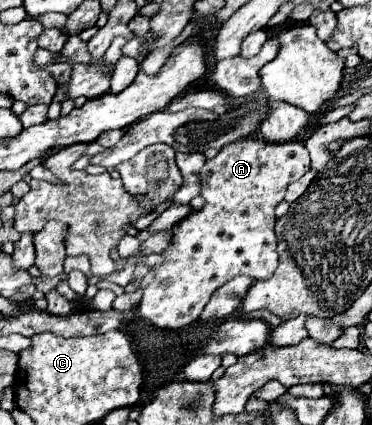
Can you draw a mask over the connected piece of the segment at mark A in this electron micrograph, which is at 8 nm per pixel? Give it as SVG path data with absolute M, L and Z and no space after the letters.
M238 140L226 144L202 170L204 208L192 212L170 230L166 262L154 270L154 282L144 288L140 314L168 330L184 328L198 320L212 292L238 274L264 280L278 266L274 208L284 200L290 182L310 170L310 156L302 142L264 144L264 140Z

